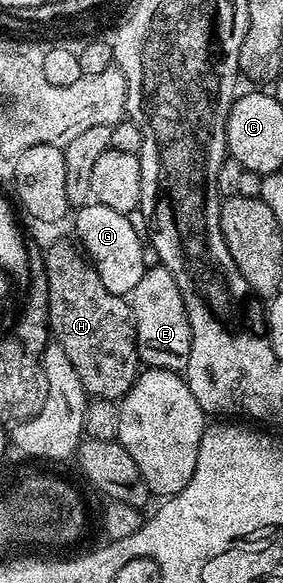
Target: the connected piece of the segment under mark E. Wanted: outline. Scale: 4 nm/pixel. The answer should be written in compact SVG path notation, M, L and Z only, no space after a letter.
M162 264L146 267L137 288L130 292L129 301L140 363L156 370L186 371L191 351L191 329L185 300L181 300L181 288L177 288L173 272L166 270Z

